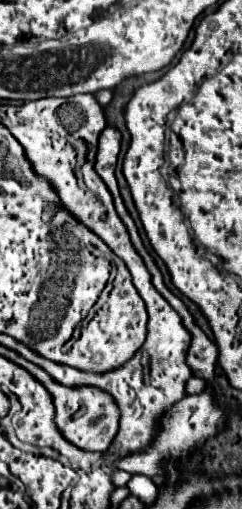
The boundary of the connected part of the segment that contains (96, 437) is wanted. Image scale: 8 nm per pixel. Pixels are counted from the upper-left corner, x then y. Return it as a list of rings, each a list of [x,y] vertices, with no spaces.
[[[24,362],[24,366],[28,368],[28,374],[32,374],[34,380],[42,382],[42,386],[52,396],[54,410],[56,410],[54,422],[56,422],[58,430],[62,430],[62,436],[72,446],[78,446],[80,450],[86,450],[86,452],[106,452],[108,446],[112,444],[116,432],[118,432],[118,418],[120,418],[118,406],[112,400],[112,396],[108,396],[100,388],[92,388],[92,386],[80,386],[80,388],[60,386],[42,368],[38,368],[36,364]]]

